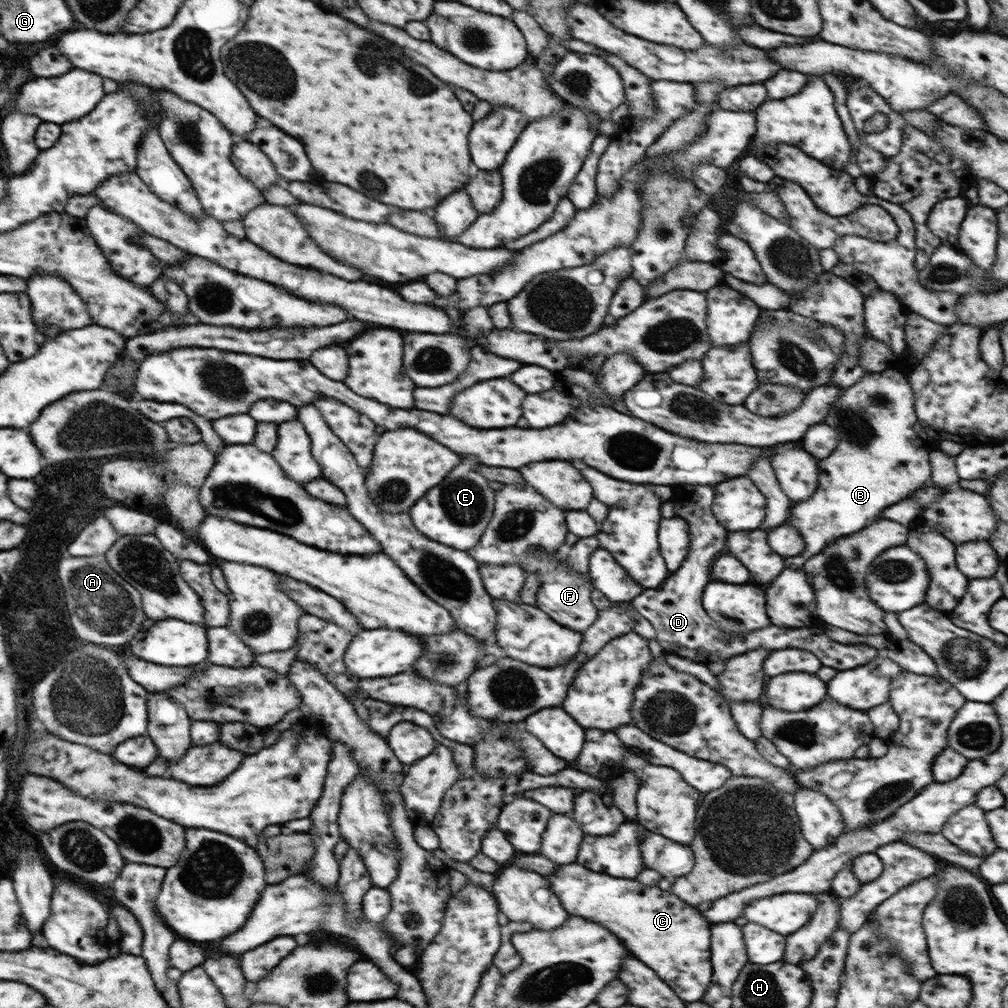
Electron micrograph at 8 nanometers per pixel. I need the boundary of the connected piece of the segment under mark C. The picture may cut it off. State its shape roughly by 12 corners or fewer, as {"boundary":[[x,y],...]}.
{"boundary":[[577,863],[546,876],[686,1003],[713,969],[708,922],[656,886]]}

